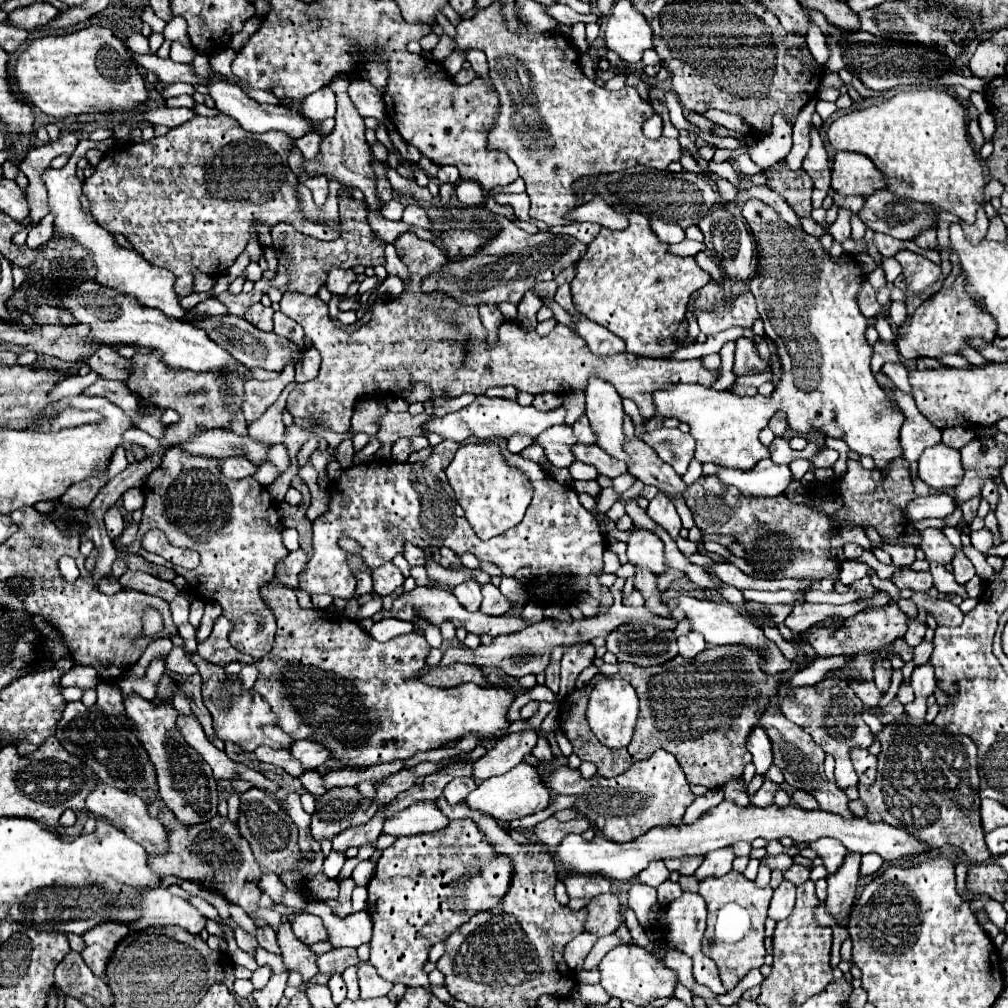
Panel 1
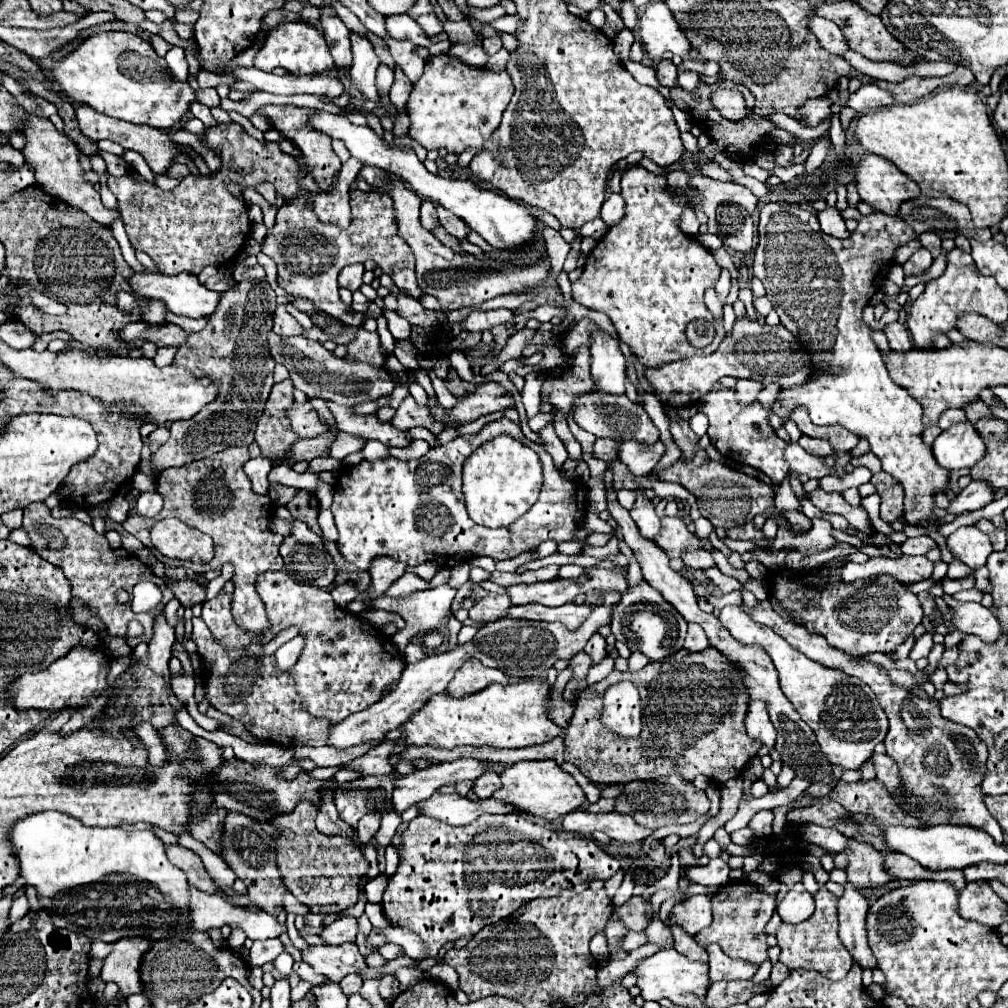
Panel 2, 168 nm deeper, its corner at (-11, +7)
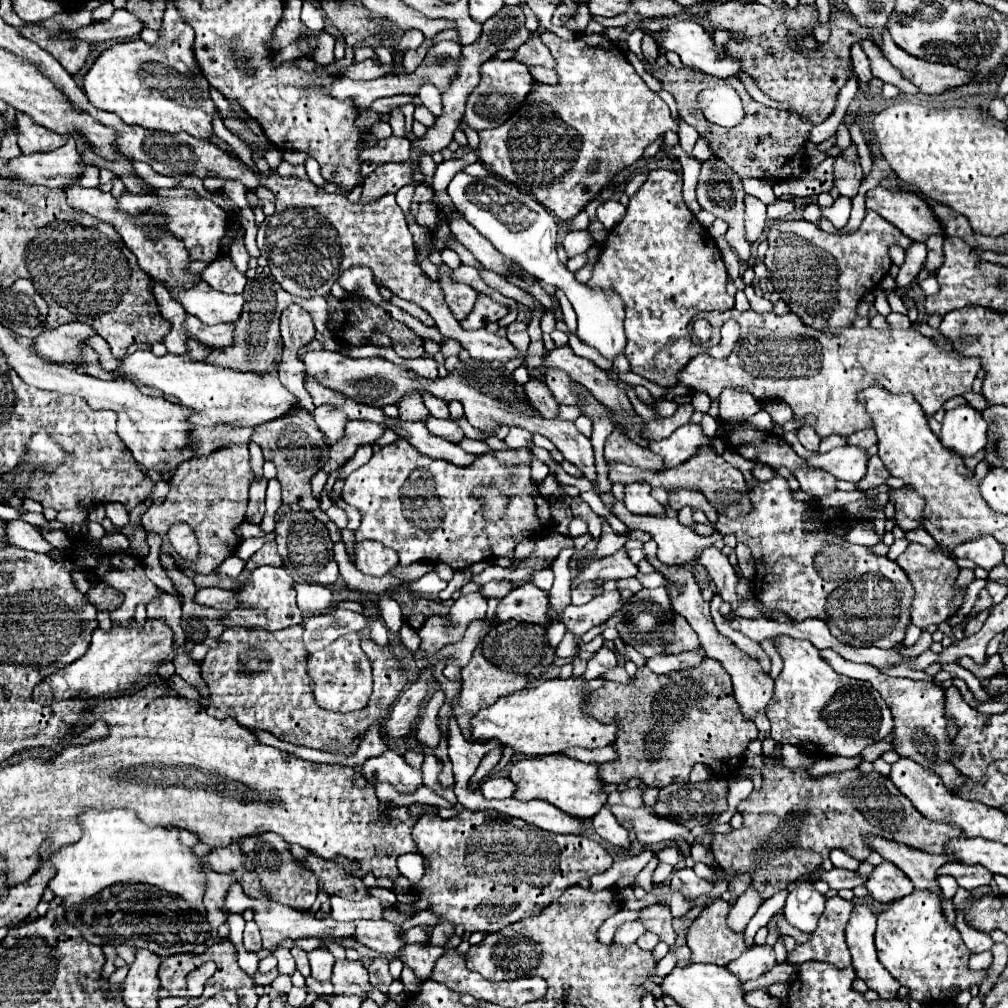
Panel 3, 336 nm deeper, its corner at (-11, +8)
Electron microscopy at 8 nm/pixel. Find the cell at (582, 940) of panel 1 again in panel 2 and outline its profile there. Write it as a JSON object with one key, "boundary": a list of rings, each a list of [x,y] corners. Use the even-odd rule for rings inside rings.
{"boundary":[[[630,931],[630,933],[624,937],[622,947],[624,947],[626,951],[632,951],[632,949],[638,949],[640,945],[644,945],[644,943],[648,943],[648,937],[646,937],[644,931]]]}

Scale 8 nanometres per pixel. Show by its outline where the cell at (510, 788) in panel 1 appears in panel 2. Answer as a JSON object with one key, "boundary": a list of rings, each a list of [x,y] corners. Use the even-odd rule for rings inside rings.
{"boundary":[[[520,761],[506,767],[500,777],[504,787],[494,793],[496,799],[526,811],[528,815],[542,817],[548,821],[576,811],[586,801],[586,795],[576,783],[576,779],[570,773],[562,771],[556,761]]]}

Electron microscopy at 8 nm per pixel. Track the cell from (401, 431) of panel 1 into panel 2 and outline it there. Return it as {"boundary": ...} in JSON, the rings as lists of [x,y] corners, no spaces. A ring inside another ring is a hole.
{"boundary":[[[488,381],[488,383],[482,383],[482,387],[476,393],[458,401],[458,405],[450,411],[446,411],[444,407],[432,407],[432,415],[444,425],[448,423],[448,417],[446,417],[448,413],[452,423],[470,423],[470,421],[476,421],[480,415],[506,411],[510,407],[514,407],[514,401],[506,393],[506,389],[500,383]]]}

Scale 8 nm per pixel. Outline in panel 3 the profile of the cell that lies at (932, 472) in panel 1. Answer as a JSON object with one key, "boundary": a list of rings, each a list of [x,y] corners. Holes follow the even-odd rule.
{"boundary":[[[958,406],[948,410],[942,422],[940,442],[944,448],[962,458],[974,456],[986,446],[986,422],[972,406]]]}

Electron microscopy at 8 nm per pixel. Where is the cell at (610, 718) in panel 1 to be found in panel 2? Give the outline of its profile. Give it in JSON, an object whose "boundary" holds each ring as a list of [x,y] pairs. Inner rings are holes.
{"boundary":[[[634,683],[612,685],[604,695],[602,725],[622,737],[638,737],[642,729],[640,695]]]}

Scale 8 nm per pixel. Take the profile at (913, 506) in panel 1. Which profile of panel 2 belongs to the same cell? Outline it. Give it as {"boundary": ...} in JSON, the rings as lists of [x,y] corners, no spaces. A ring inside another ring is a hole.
{"boundary":[[[972,481],[966,489],[962,489],[960,495],[950,503],[948,513],[964,513],[964,511],[976,511],[986,507],[988,503],[994,501],[996,489],[992,485],[986,485],[986,481]]]}

